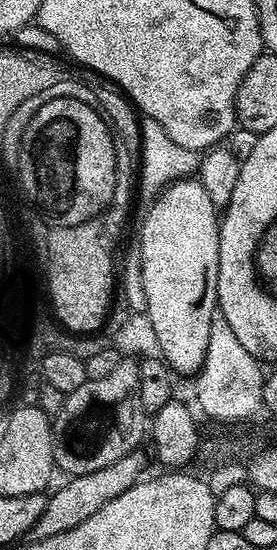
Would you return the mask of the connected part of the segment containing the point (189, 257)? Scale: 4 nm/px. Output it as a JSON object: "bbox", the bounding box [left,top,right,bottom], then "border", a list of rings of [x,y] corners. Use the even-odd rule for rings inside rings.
{"bbox":[138,178,220,374],"border":[[[181,178],[167,185],[161,192],[164,193],[153,202],[152,209],[149,210],[148,217],[145,218],[144,225],[140,228],[140,237],[138,237],[138,243],[141,246],[142,252],[141,270],[146,294],[146,319],[148,324],[151,325],[151,335],[154,337],[154,344],[160,347],[158,349],[159,355],[167,360],[177,373],[192,372],[191,374],[196,374],[204,367],[204,355],[210,346],[212,322],[218,316],[218,301],[216,299],[218,266],[220,265],[220,220],[218,219],[218,205],[212,201],[203,183],[196,178]]]}

